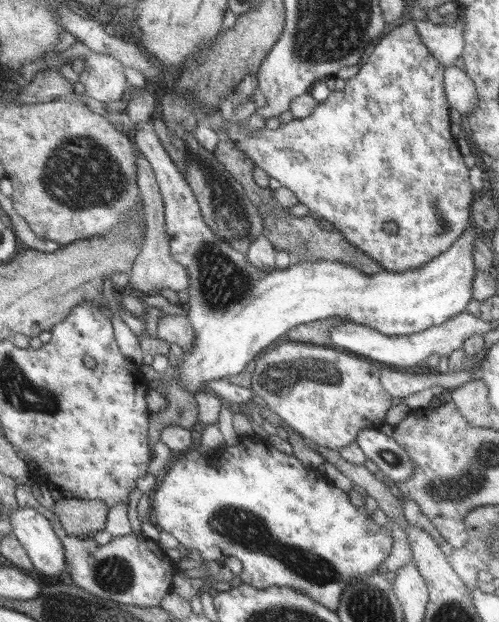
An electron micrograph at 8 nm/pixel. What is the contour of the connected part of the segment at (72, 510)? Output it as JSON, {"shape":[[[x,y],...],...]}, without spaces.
{"shape":[[[64,496],[55,501],[52,511],[69,534],[90,538],[107,524],[110,508],[103,501],[75,497],[67,499]]]}

